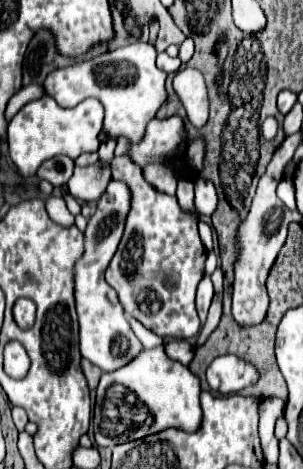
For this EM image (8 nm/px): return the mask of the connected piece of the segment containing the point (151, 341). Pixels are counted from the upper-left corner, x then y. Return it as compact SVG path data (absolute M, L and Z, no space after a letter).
M132 318L130 320L130 327L132 328L137 338L140 340L144 348L154 348L163 344L163 338L145 328L136 319Z

